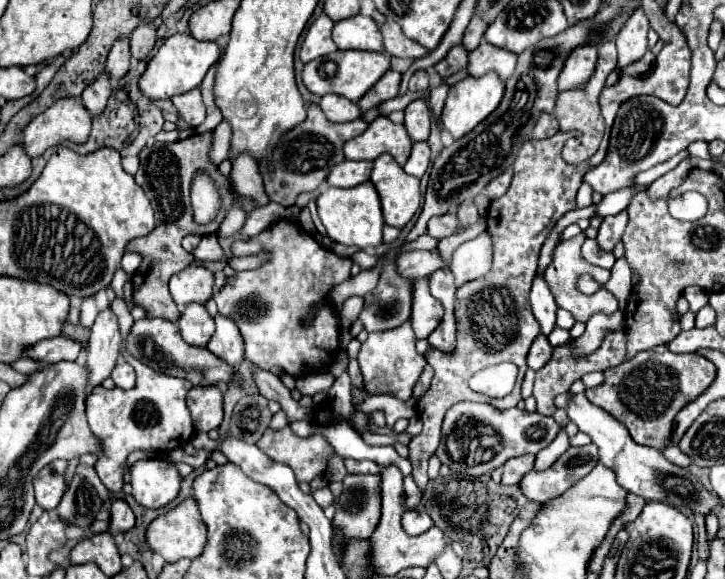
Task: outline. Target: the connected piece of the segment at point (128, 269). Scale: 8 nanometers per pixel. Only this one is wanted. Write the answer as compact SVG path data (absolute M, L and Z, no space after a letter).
M125 253L122 257L121 267L127 274L133 275L141 261L142 257L138 253Z

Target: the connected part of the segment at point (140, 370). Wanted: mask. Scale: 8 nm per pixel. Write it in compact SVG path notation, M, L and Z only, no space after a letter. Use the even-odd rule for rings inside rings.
M125 355L125 359L131 361L137 373L137 385L129 391L119 387L97 387L87 397L89 427L103 443L103 455L97 459L95 471L111 493L119 493L123 489L127 457L133 451L167 451L173 443L183 445L193 437L193 421L185 405L185 395L193 385L179 377L157 373L129 355Z

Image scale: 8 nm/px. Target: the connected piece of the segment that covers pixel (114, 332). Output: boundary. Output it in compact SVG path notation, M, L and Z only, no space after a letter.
M111 307L99 311L87 345L87 367L89 367L89 389L101 385L107 379L117 363L121 347L121 331L117 329L117 319L113 317Z

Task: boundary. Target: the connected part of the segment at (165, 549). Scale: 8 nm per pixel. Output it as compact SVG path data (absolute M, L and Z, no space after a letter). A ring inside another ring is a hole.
M187 497L175 509L159 515L149 525L149 529L147 529L147 543L149 543L149 547L153 551L161 553L167 563L175 563L175 561L179 561L183 557L195 559L203 551L205 533L207 533L207 527L201 521L201 515L199 515L199 509L197 509L197 501L193 497Z

